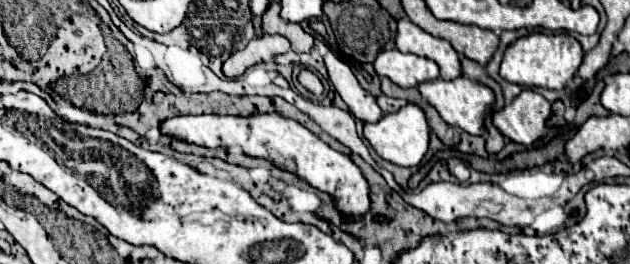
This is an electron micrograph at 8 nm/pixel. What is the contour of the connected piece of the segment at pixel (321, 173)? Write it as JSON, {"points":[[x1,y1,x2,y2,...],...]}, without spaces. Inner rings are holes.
{"points":[[178,115,164,119,160,131,174,139,194,143,200,147,226,147,226,143,238,143,246,157,262,157,272,165,298,175,308,185,334,197,334,207,346,217,346,221,358,221,370,211,370,185,352,159,340,151,330,149,310,129,284,115]]}

